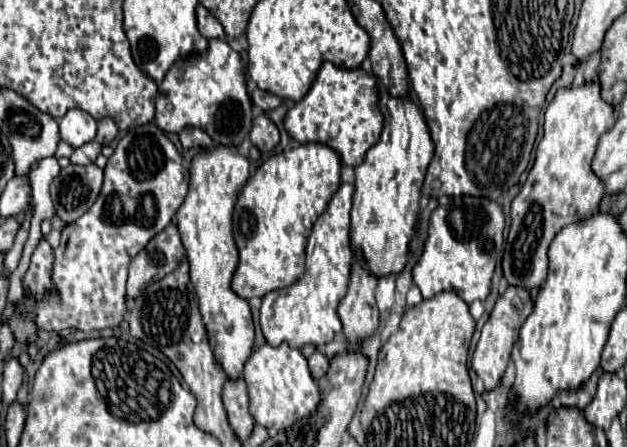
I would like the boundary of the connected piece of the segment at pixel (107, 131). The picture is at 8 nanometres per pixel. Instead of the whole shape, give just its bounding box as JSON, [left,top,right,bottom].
[95,117,117,145]

